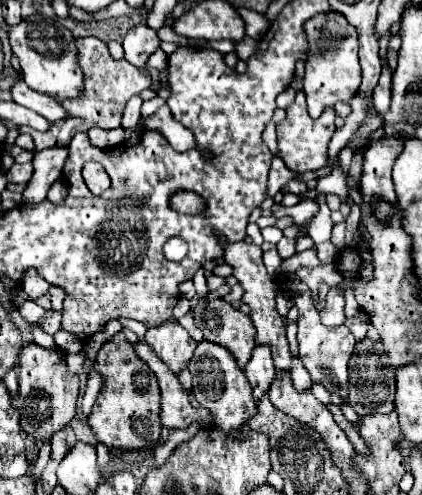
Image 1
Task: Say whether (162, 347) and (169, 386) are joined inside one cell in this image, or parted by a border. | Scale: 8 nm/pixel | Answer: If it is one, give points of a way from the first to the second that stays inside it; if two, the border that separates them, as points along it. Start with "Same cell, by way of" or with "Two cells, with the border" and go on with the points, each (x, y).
Two cells, with the border (143, 341), (146, 341), (152, 352), (166, 363), (170, 372), (173, 372), (178, 377)

